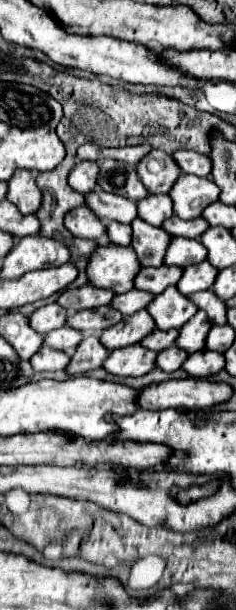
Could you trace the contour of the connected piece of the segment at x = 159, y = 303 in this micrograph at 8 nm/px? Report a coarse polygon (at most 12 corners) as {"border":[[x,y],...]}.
{"border":[[167,287],[147,311],[157,329],[181,329],[199,309]]}

